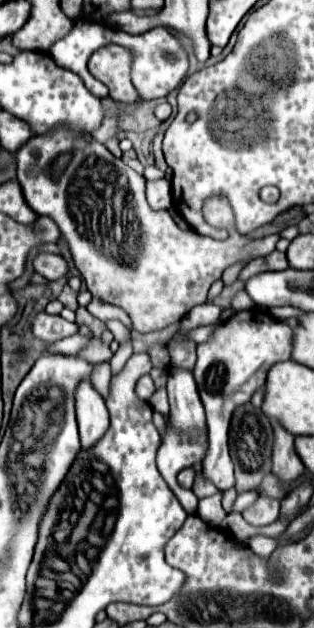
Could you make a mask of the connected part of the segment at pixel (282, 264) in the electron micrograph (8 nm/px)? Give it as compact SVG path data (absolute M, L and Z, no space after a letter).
M273 251L273 253L265 255L265 257L257 257L257 259L253 259L245 269L241 270L237 279L247 281L249 277L253 277L253 275L257 275L257 273L261 273L261 271L277 271L277 269L287 269L287 267L289 267L289 265L287 265L287 257L285 257L285 253L281 253L281 251Z

